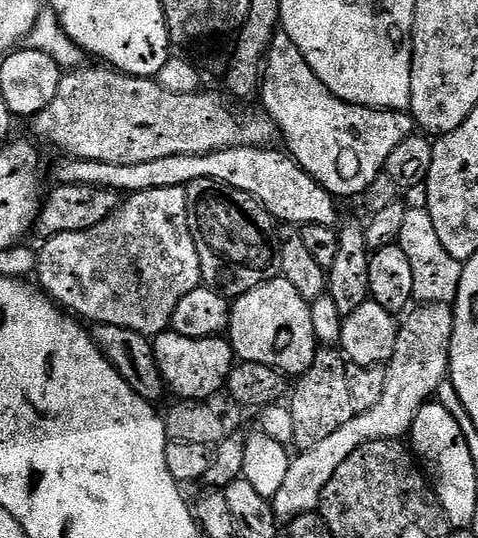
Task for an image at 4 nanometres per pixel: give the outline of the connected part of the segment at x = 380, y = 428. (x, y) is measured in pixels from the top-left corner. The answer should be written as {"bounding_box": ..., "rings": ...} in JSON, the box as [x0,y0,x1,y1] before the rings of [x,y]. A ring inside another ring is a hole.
{"bounding_box":[273,303,455,521],"rings":[[[446,303],[419,305],[399,328],[397,349],[386,364],[383,390],[379,392],[377,405],[360,410],[337,433],[310,444],[304,455],[295,455],[285,475],[281,489],[277,489],[273,506],[281,521],[290,521],[297,515],[319,511],[323,490],[337,473],[337,469],[356,449],[378,439],[402,440],[411,430],[414,418],[423,406],[438,392],[448,378],[451,365],[451,334],[455,328],[454,310]]]}

